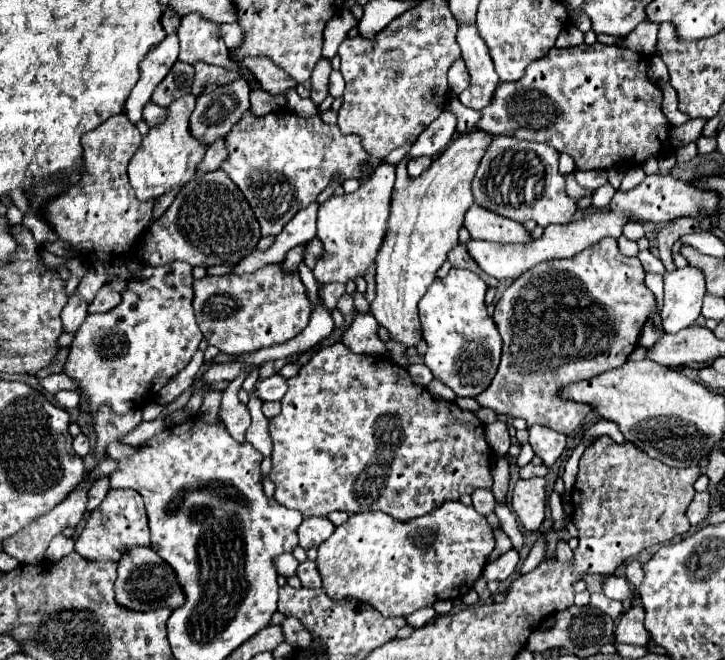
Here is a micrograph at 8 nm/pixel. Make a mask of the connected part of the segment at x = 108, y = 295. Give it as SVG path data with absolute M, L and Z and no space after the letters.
M102 286L102 288L98 290L98 294L96 294L96 298L94 298L92 304L90 304L90 314L108 312L108 310L112 310L114 306L118 306L118 302L120 302L120 294L118 294L114 288L110 288L110 286Z

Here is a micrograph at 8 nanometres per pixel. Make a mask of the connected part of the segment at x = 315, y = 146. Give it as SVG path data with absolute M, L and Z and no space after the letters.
M280 108L278 112L270 112L266 116L256 116L252 114L252 110L246 110L234 130L230 130L230 134L226 136L226 150L228 158L220 168L230 176L230 180L234 180L234 184L250 202L260 222L262 236L278 236L284 224L288 224L298 210L312 204L316 196L332 182L332 178L338 176L340 182L348 178L362 178L364 172L372 172L380 164L378 158L370 156L364 150L360 136L346 136L338 126L324 124L320 116L302 118L288 108Z

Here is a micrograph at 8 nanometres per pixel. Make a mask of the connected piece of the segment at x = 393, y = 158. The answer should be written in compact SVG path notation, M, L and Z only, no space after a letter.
M406 143L404 146L401 146L395 150L393 150L386 158L384 158L384 160L381 161L382 162L388 162L390 164L398 164L398 162L400 162L405 155L409 152L409 150L411 149L413 143Z

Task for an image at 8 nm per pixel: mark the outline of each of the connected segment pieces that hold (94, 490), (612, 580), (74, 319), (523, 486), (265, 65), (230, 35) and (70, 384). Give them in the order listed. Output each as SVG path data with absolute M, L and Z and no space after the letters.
M102 478L102 480L98 480L98 482L94 482L94 486L88 490L88 502L86 502L86 510L88 512L92 512L102 500L104 500L104 496L106 496L106 492L110 490L110 482L108 482L108 478Z
M610 574L606 580L604 580L604 594L612 600L622 600L624 598L630 598L634 602L634 596L632 596L632 590L630 590L630 584L626 582L624 576L616 576L616 574Z
M76 294L68 296L68 304L62 310L64 332L76 332L86 316L88 316L88 302Z
M544 478L518 480L512 490L510 504L512 510L518 514L522 526L530 532L538 532L546 512L546 480Z
M252 56L252 58L244 58L244 60L236 60L236 58L232 58L232 60L236 62L238 68L250 70L250 72L258 78L262 90L266 90L266 92L270 92L270 94L282 94L282 92L298 86L298 82L294 82L294 80L292 80L280 66L276 66L270 58Z
M222 24L220 30L222 30L222 38L224 38L224 42L226 42L226 46L230 50L234 50L234 48L238 48L242 44L242 40L244 40L242 26L238 26L238 24Z
M66 373L53 374L44 379L40 379L41 387L50 394L56 394L61 390L71 389L80 393L80 388L77 380L70 378Z

